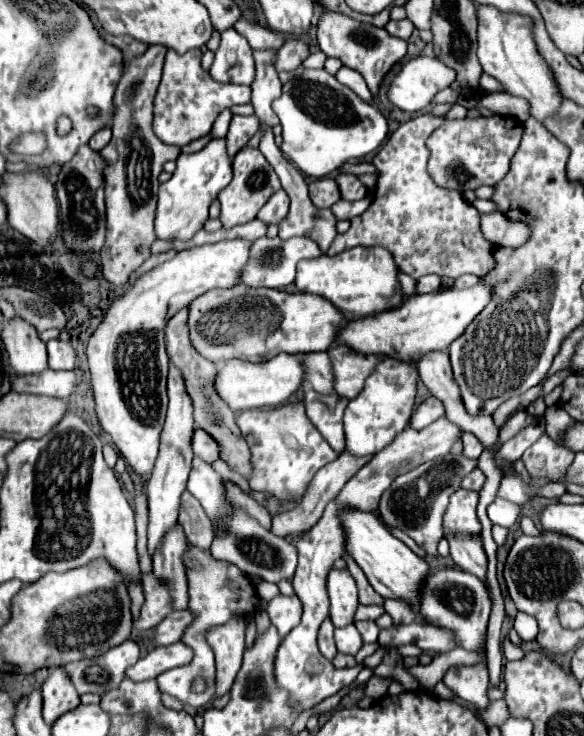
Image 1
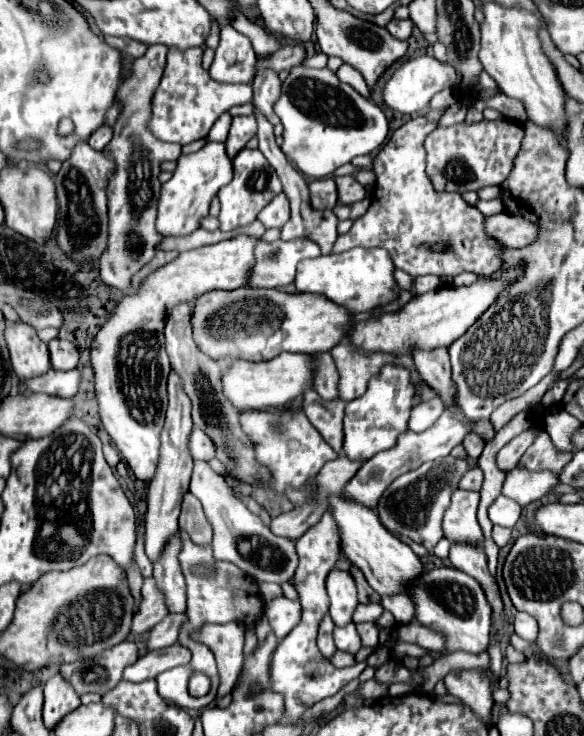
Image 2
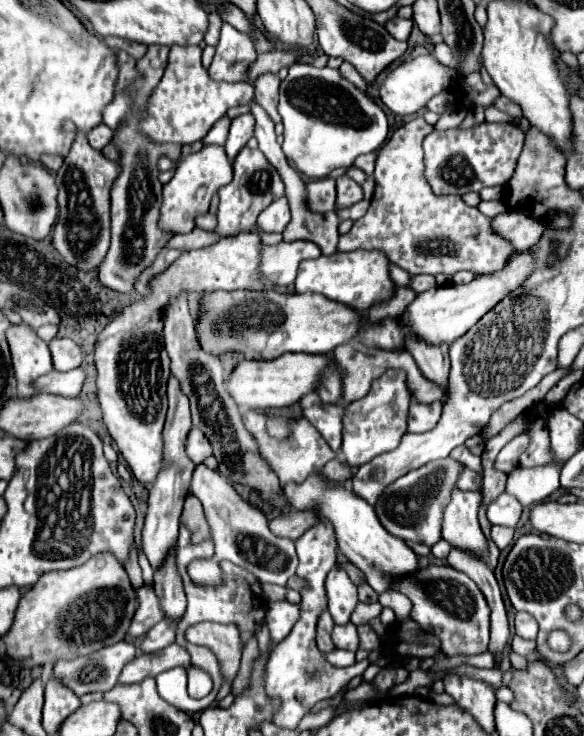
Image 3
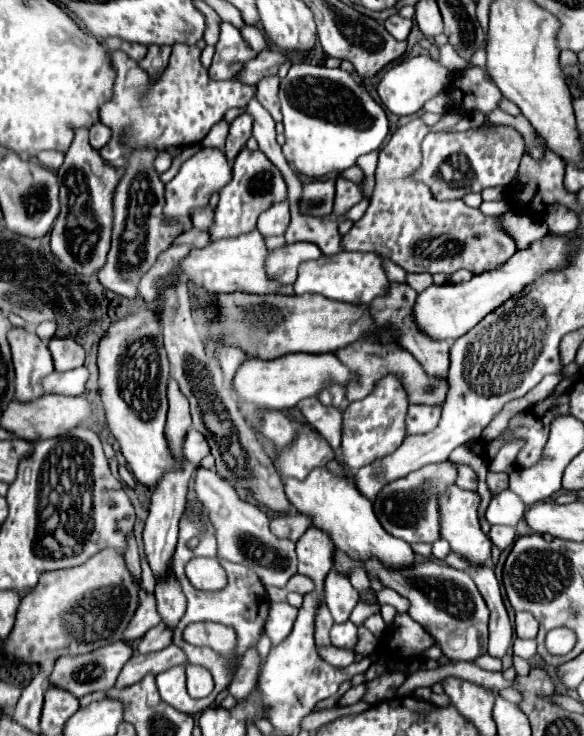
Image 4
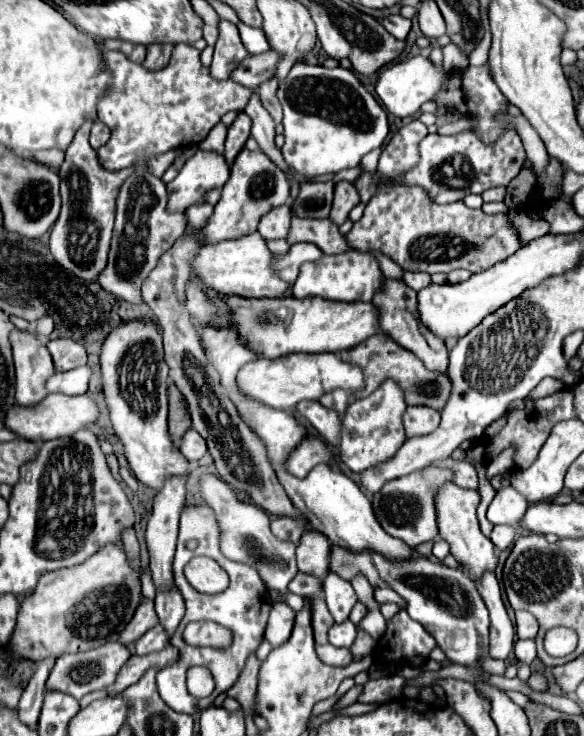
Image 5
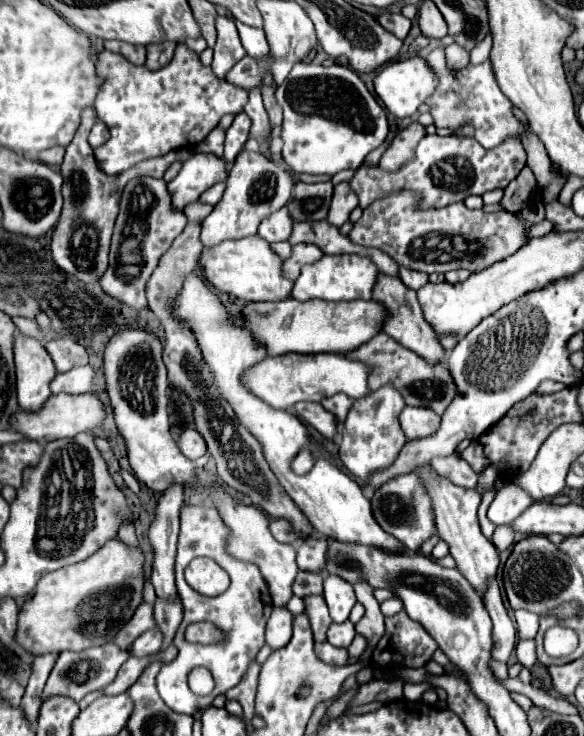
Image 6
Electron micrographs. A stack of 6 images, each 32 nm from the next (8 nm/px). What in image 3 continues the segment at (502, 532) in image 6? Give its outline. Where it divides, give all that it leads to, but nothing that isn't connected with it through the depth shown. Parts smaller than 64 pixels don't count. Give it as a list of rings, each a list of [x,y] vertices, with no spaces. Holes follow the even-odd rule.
[[[492,526],[490,536],[492,536],[492,542],[494,542],[500,550],[504,550],[504,548],[512,542],[512,538],[514,538],[514,528],[506,528],[506,526]]]

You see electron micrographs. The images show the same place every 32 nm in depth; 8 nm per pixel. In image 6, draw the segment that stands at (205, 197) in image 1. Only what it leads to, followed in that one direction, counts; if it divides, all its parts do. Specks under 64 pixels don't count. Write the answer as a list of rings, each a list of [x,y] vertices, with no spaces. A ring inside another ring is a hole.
[[[194,154],[186,160],[178,172],[178,176],[168,182],[168,192],[172,196],[172,206],[180,210],[188,202],[200,198],[212,184],[226,178],[224,160],[216,158],[214,154]]]

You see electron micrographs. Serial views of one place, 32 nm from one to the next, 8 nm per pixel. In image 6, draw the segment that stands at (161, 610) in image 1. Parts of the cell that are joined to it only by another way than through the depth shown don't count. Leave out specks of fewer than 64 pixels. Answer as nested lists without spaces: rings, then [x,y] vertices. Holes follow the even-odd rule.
[[[140,604],[140,608],[136,608],[132,620],[128,620],[128,624],[124,624],[124,628],[116,634],[116,640],[112,644],[116,644],[122,650],[128,650],[132,646],[132,642],[146,630],[150,630],[154,626],[154,618],[152,618],[152,606],[150,604]]]

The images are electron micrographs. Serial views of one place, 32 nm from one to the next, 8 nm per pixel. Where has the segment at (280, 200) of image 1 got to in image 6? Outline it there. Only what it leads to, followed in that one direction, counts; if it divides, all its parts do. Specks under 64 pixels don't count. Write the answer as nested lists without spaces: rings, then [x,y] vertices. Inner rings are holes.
[[[286,206],[280,208],[276,214],[272,214],[270,218],[266,218],[258,228],[258,236],[270,244],[284,242],[290,238],[290,234],[292,234],[292,220],[288,216]]]

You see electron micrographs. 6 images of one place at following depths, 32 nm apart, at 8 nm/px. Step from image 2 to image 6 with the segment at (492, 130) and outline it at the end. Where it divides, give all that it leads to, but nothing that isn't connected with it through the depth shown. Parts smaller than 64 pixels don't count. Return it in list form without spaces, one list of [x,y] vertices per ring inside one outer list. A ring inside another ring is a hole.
[[[424,136],[414,152],[414,158],[400,166],[394,172],[386,172],[384,168],[362,164],[354,176],[350,178],[350,188],[356,192],[360,200],[360,208],[368,208],[376,200],[390,196],[392,192],[410,190],[420,196],[418,208],[444,208],[454,202],[462,202],[468,196],[482,196],[484,192],[506,188],[526,166],[526,152],[518,140],[506,140],[498,148],[486,150],[476,140],[458,138],[458,136]]]

